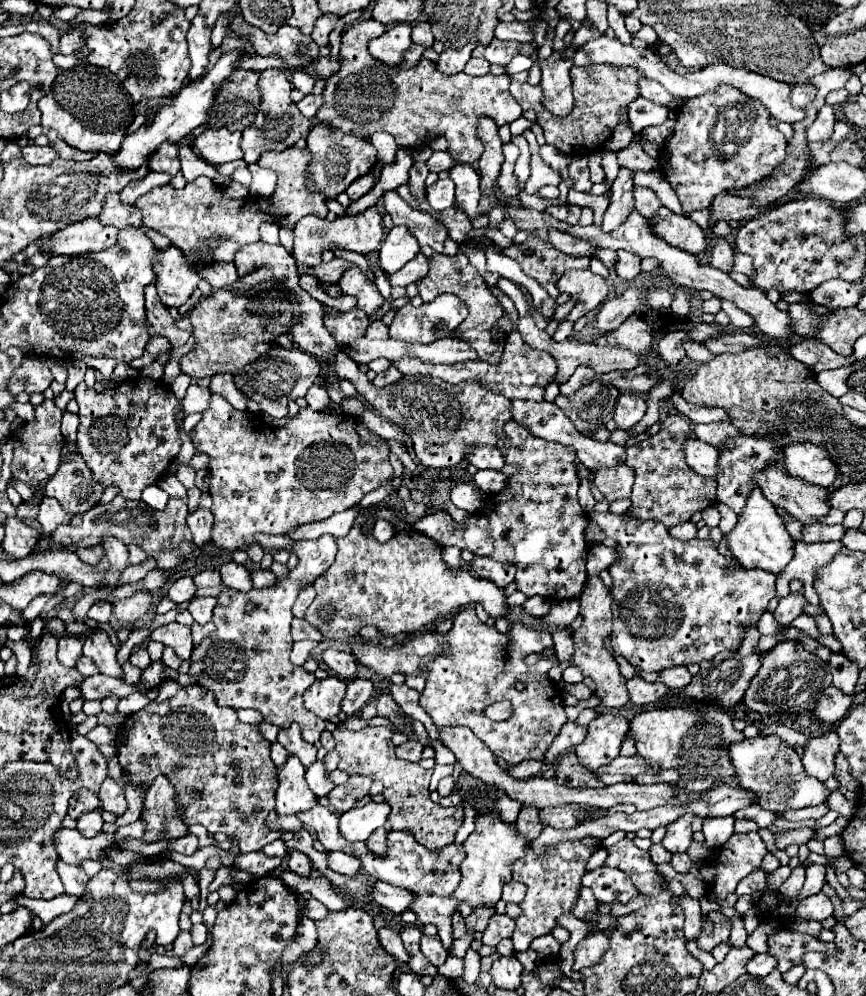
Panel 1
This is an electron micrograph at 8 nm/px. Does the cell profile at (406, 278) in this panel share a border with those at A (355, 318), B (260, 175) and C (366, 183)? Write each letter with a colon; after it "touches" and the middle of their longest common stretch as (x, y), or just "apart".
A: apart
B: apart
C: apart

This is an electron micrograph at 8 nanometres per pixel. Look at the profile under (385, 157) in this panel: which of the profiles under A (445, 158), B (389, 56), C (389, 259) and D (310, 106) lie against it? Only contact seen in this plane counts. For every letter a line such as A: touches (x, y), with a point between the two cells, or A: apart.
A: apart
B: apart
C: apart
D: apart

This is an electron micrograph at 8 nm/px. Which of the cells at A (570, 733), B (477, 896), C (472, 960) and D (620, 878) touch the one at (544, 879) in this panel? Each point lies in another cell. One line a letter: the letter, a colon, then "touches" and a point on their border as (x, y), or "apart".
A: apart
B: touches (515, 862)
C: apart
D: touches (581, 879)

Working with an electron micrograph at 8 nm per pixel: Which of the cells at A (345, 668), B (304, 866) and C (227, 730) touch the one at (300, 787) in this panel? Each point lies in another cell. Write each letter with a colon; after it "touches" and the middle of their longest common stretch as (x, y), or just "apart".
A: apart
B: apart
C: touches (276, 788)

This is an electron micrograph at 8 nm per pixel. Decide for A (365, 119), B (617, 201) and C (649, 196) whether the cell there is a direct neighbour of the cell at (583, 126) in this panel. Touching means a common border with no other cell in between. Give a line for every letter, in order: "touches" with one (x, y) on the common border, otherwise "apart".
A: touches (514, 97)
B: apart
C: apart

